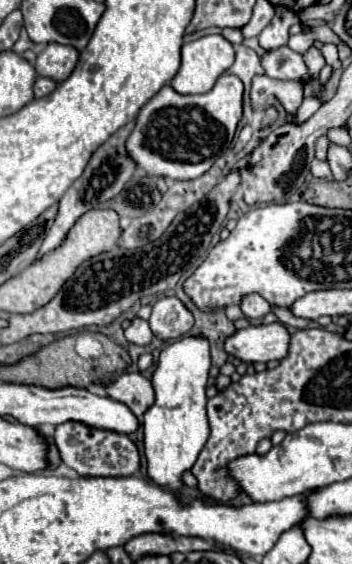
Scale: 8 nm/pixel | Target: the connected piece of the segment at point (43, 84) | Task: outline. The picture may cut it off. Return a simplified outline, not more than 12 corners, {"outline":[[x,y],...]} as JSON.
{"outline":[[38,77],[34,83],[36,99],[46,97],[56,87],[54,79]]}

